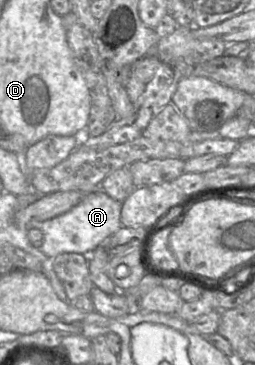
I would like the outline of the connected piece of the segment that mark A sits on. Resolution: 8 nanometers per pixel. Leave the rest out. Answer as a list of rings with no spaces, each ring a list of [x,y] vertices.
[[[99,187],[87,193],[78,205],[66,213],[45,221],[31,221],[29,228],[39,229],[43,233],[44,241],[39,249],[48,257],[55,258],[63,253],[90,255],[121,228],[121,206],[121,202],[111,198]]]

